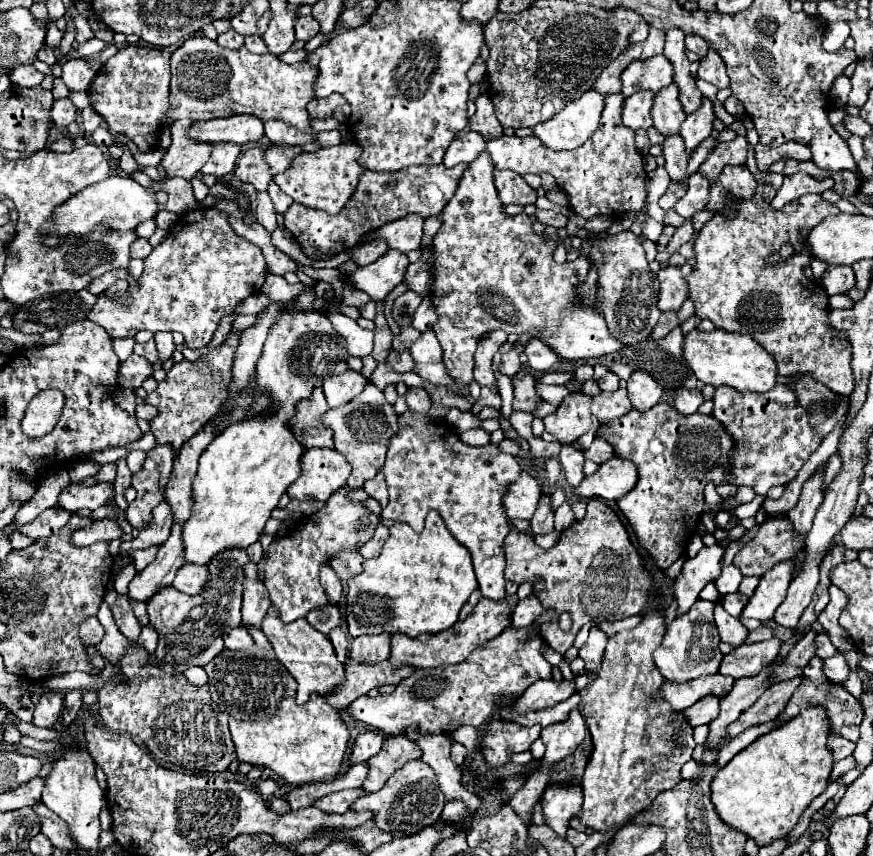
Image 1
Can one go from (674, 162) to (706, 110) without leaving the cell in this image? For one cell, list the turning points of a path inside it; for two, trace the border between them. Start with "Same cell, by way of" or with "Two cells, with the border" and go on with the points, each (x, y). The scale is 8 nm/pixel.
Two cells, with the border (680, 135), (682, 136), (682, 141), (684, 142), (686, 153), (689, 156)

